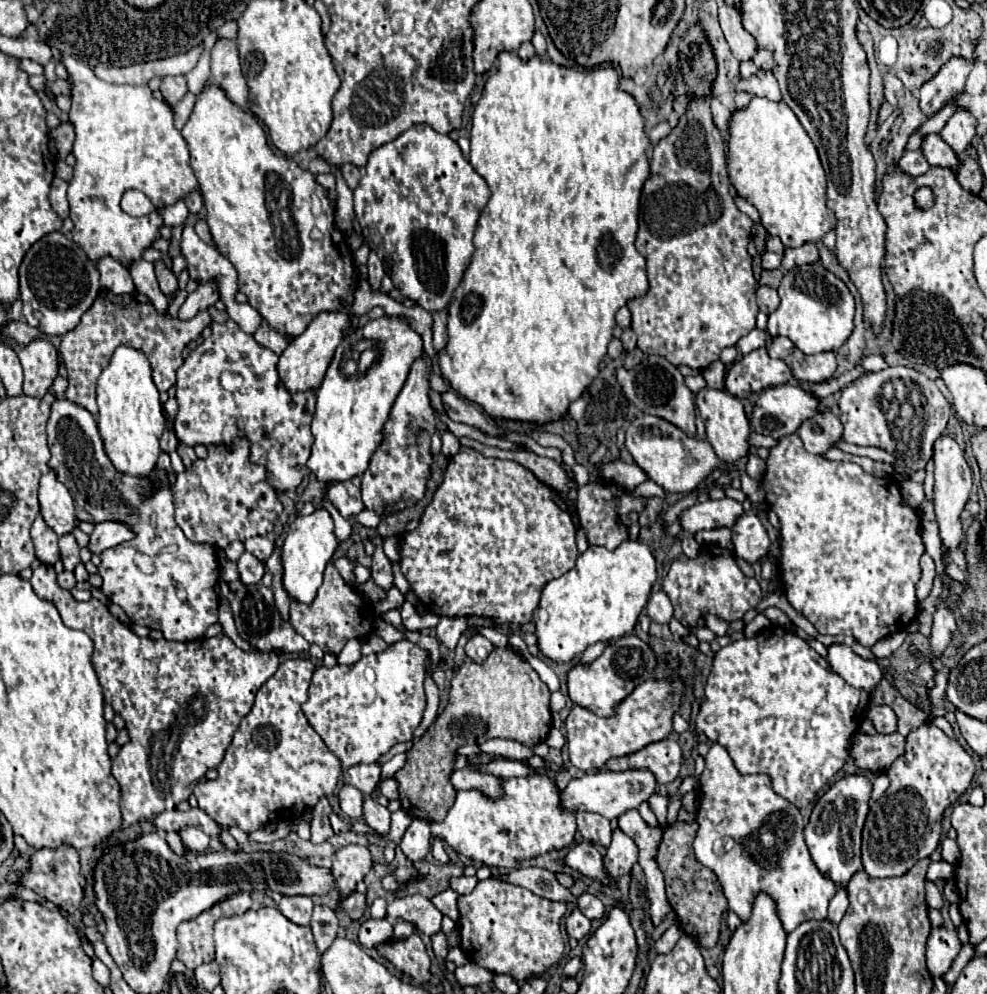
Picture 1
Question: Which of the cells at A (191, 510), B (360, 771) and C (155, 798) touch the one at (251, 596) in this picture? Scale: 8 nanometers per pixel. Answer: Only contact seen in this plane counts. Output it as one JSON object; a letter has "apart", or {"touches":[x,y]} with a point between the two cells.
{"A":"apart","B":"apart","C":{"touches":[265,652]}}

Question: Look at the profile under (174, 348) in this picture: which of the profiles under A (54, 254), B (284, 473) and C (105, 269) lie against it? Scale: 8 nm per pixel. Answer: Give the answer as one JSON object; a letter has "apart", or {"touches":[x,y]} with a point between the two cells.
{"A":{"touches":[83,314]},"B":{"touches":[176,373]},"C":{"touches":[117,294]}}

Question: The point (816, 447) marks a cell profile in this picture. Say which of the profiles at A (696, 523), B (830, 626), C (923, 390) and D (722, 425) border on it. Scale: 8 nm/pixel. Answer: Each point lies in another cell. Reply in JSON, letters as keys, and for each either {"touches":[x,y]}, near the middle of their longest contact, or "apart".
{"A":"apart","B":{"touches":[804,447]},"C":{"touches":[841,425]},"D":"apart"}

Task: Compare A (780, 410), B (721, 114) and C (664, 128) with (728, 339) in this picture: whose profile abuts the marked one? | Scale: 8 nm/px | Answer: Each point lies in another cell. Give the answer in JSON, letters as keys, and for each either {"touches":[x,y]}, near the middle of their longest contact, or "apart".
{"A":"apart","B":{"touches":[712,118]},"C":{"touches":[664,137]}}

